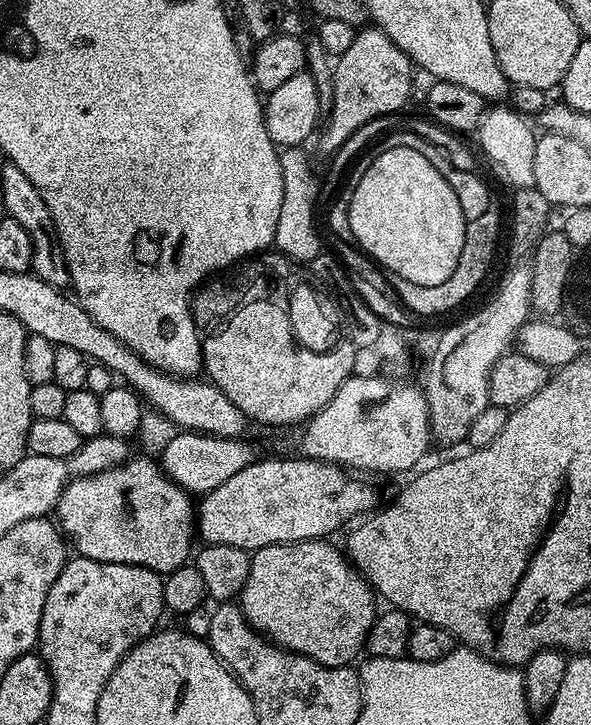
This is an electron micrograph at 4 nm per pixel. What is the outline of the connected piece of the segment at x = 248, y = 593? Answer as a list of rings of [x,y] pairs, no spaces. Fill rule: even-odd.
[[[327,539],[299,540],[293,544],[271,544],[257,548],[250,556],[250,570],[246,586],[238,597],[240,609],[253,628],[272,643],[308,656],[314,662],[331,668],[342,668],[353,663],[359,652],[365,651],[368,635],[378,615],[378,597],[371,584]]]

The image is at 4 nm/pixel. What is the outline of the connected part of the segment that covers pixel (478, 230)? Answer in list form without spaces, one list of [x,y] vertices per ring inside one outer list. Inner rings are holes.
[[[489,210],[479,218],[467,221],[464,225],[464,241],[462,254],[458,258],[458,266],[454,266],[454,274],[442,282],[442,286],[418,286],[414,282],[406,282],[406,278],[392,276],[390,288],[395,297],[417,318],[423,316],[440,316],[443,312],[452,312],[463,300],[468,300],[476,292],[476,287],[484,280],[488,267],[492,264],[492,255],[496,252],[496,239],[500,236],[500,216],[496,210]]]

